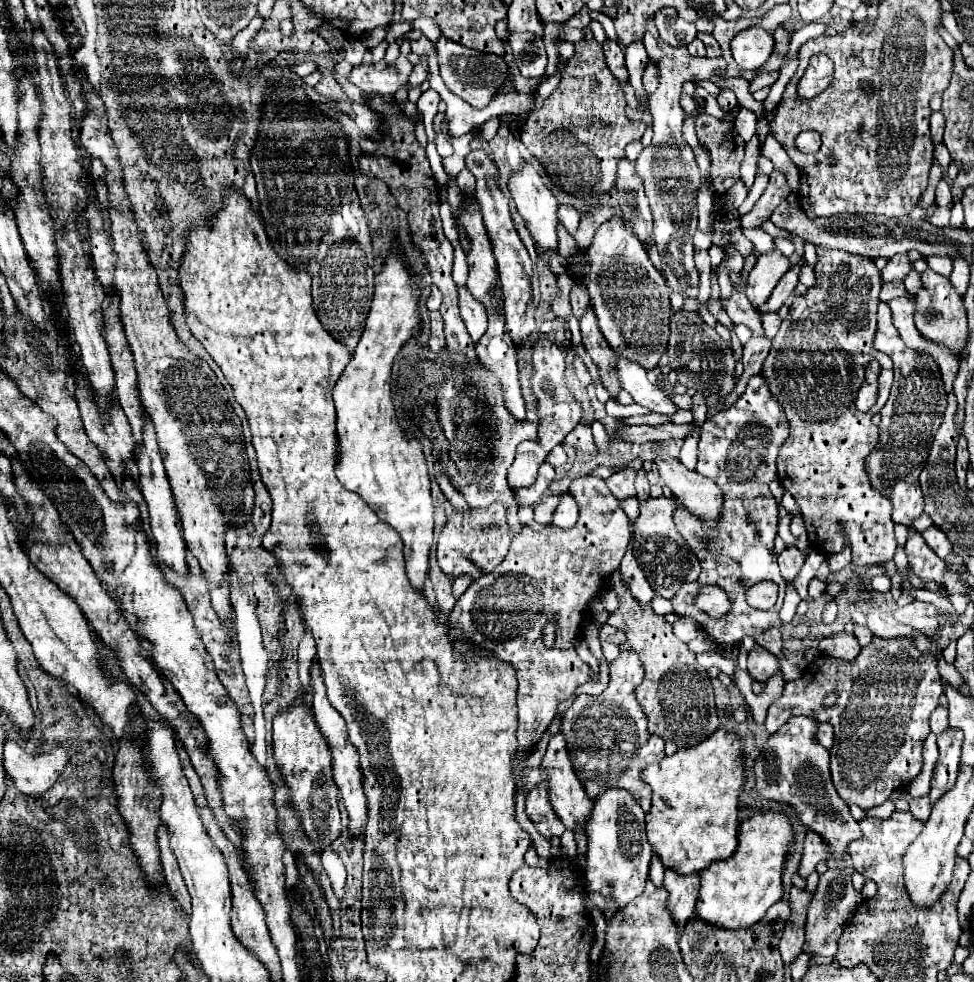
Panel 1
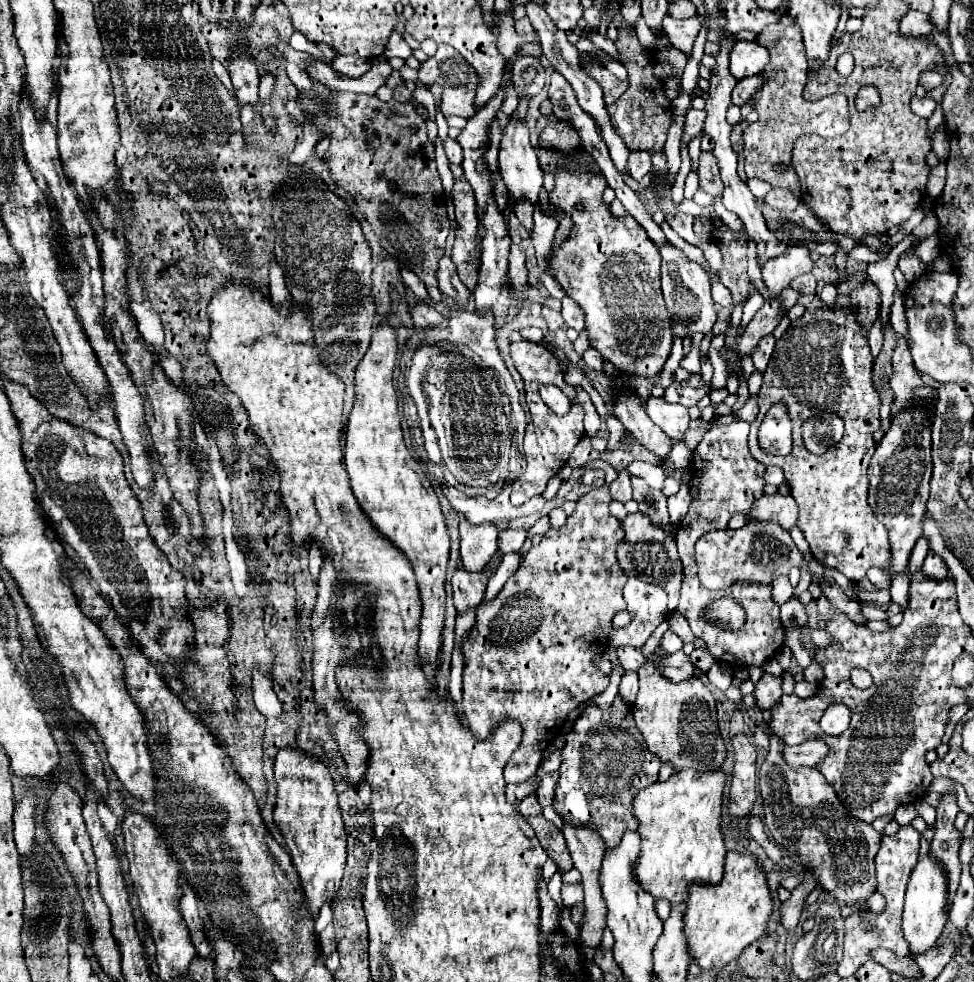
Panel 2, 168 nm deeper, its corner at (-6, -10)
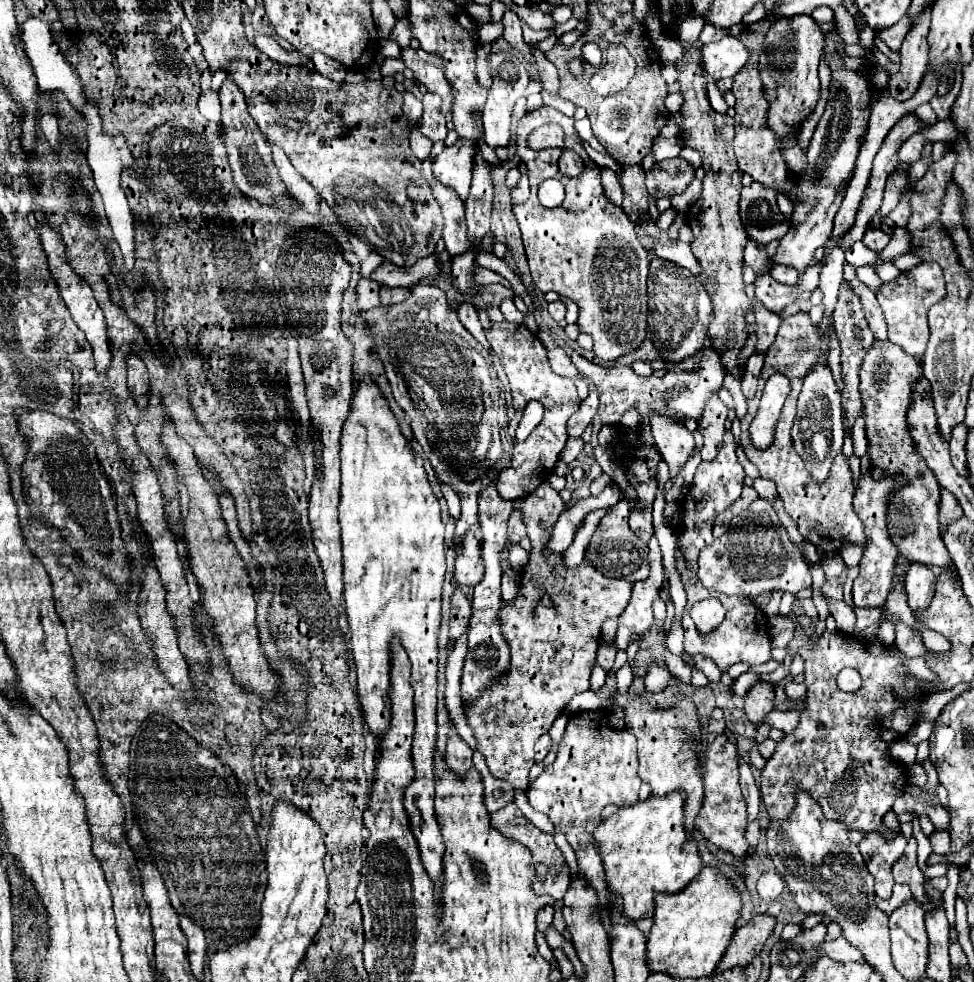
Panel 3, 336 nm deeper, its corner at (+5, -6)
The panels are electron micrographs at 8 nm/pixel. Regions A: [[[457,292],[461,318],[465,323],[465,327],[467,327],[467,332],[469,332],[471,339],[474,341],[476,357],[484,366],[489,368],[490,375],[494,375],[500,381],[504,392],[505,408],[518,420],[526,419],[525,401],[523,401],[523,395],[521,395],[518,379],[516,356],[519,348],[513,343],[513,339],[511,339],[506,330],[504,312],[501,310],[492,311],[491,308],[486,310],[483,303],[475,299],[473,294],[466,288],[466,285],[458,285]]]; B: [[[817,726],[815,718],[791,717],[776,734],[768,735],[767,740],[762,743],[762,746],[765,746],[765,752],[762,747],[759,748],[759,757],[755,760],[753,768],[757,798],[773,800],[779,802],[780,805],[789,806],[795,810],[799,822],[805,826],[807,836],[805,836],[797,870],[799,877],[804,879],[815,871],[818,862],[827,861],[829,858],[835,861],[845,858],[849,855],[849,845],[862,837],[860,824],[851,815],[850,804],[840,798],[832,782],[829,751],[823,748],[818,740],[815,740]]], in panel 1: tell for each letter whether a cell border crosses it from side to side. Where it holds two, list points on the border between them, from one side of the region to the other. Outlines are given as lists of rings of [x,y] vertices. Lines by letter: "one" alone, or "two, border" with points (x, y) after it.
A: two, border (486, 310), (485, 330), (475, 343)
B: two, border (807, 831), (815, 832), (820, 837), (830, 857)

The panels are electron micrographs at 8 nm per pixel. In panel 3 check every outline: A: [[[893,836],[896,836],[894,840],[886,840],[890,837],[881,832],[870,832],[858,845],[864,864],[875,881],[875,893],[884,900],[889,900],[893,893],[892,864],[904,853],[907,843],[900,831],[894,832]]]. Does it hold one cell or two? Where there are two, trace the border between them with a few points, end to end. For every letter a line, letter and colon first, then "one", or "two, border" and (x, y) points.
A: one

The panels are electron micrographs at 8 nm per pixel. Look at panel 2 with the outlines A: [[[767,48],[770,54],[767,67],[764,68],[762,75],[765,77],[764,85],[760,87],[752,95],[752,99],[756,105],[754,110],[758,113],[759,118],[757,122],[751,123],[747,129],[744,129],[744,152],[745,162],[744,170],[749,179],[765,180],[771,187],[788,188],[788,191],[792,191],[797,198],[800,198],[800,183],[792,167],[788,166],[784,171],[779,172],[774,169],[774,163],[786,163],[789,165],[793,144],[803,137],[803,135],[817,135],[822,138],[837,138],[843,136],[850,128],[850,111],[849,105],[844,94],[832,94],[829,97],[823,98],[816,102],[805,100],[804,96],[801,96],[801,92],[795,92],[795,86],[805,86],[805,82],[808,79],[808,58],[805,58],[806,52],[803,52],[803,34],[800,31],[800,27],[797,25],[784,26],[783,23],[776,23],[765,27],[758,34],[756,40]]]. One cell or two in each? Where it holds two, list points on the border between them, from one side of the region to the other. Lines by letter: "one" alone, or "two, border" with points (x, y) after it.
A: one

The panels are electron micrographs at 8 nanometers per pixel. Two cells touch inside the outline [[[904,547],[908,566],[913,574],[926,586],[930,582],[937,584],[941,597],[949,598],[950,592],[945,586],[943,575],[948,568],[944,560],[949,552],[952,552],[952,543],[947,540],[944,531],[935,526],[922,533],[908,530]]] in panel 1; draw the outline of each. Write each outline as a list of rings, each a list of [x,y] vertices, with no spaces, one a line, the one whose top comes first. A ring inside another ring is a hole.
[[[931,526],[922,532],[923,539],[925,539],[926,546],[937,554],[938,558],[945,560],[949,552],[952,552],[952,543],[947,540],[944,531],[940,527]]]
[[[908,530],[907,543],[904,545],[907,553],[908,566],[913,574],[928,586],[930,582],[937,584],[941,597],[949,598],[950,592],[944,582],[944,574],[948,564],[937,557],[937,554],[926,546],[922,533]]]

